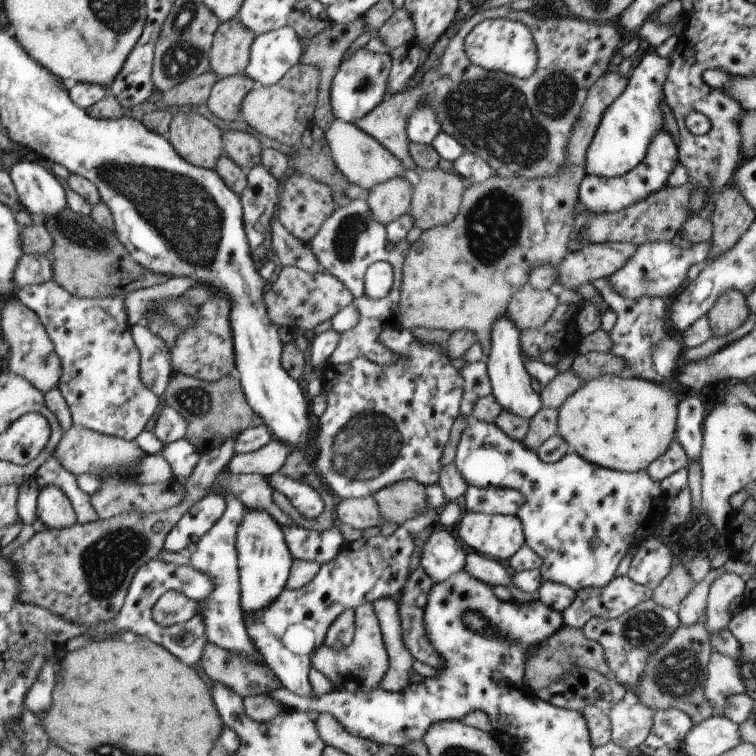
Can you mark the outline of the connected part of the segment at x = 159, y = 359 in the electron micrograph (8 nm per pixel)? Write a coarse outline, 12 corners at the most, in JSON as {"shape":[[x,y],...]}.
{"shape":[[135,325],[142,381],[161,396],[173,375],[163,340]]}

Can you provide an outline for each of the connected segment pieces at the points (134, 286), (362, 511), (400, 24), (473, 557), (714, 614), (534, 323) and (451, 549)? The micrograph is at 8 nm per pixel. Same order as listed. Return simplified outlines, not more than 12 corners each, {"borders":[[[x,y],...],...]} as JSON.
{"borders":[[[91,216],[45,221],[54,280],[75,296],[120,296],[169,278],[140,265]],[[373,496],[341,499],[336,523],[359,530],[381,526]],[[401,7],[377,31],[389,51],[410,43],[414,26]],[[473,550],[464,569],[488,585],[506,586],[514,603],[528,603],[535,596],[512,585],[513,573],[503,562]],[[723,572],[711,581],[702,620],[712,633],[727,629],[727,610],[745,578]],[[525,284],[505,314],[521,332],[542,327],[558,306]],[[434,526],[420,567],[435,583],[463,568],[455,538]]]}

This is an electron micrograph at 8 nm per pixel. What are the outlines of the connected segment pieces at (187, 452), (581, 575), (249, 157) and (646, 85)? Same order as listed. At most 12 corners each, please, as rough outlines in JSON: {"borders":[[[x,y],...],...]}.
{"borders":[[[184,438],[163,444],[159,453],[176,481],[190,478],[200,455]],[[473,418],[467,486],[524,496],[542,580],[605,587],[655,530],[661,484],[573,452],[547,463]],[[227,131],[225,155],[247,170],[260,163],[259,141]],[[649,51],[602,112],[587,175],[638,166],[663,131],[671,60]]]}

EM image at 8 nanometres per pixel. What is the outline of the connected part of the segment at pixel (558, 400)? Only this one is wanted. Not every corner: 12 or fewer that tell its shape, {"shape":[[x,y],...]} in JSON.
{"shape":[[571,368],[540,390],[542,406],[557,410],[585,382]]}

